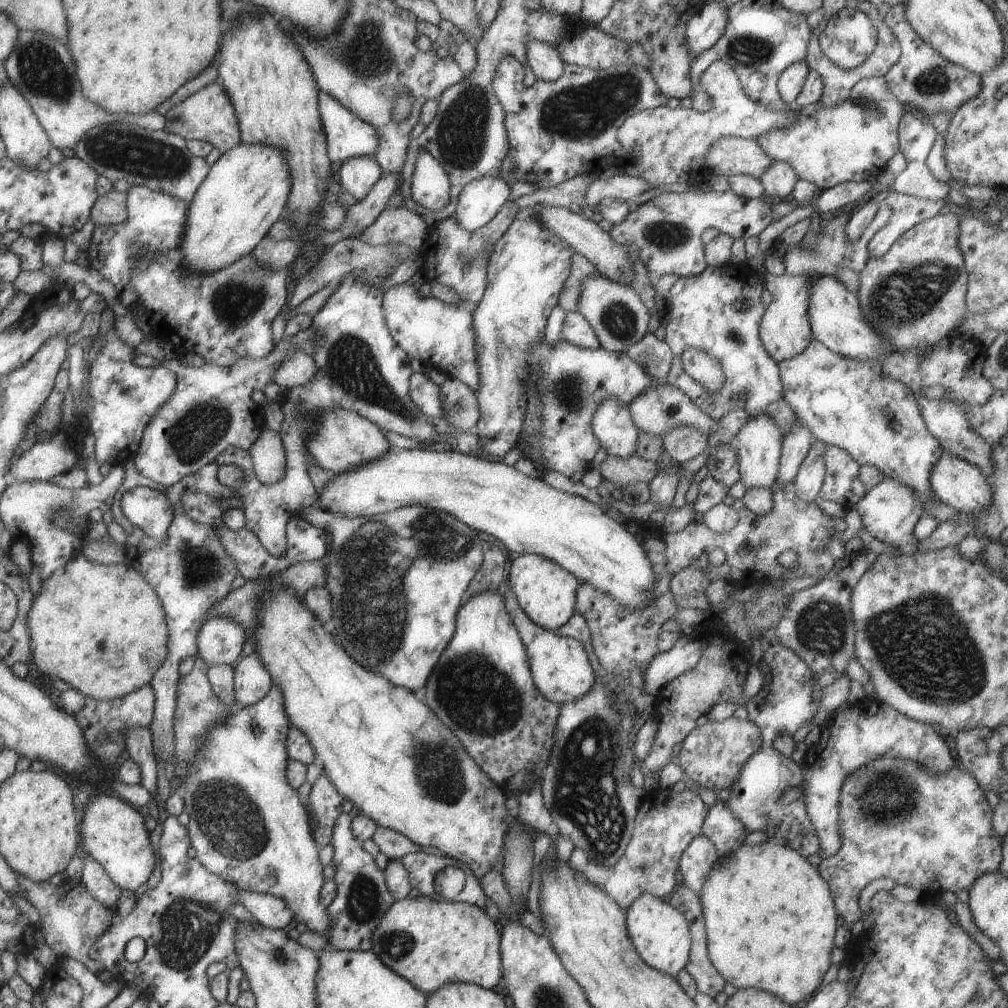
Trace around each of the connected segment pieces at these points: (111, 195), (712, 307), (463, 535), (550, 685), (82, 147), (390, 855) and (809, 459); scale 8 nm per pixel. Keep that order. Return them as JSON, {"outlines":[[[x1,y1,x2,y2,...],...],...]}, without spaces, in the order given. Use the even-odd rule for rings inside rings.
{"outlines":[[[111,190,98,196,89,214,89,220,94,226,118,225,125,220,127,191]],[[731,264,721,267,707,265,700,274,678,277,669,288,666,314,660,317,661,325,666,329,665,342,674,357,665,380,692,402,703,394,709,394,709,390,705,390,682,370,681,352,685,348,695,348,717,360,723,379,719,394,723,398,733,398,737,394,745,396,747,415,771,416,775,426,781,430,781,436,785,436,797,418,781,398,782,383,777,363,765,352,758,336,759,322,766,308,760,300,763,284,761,277,752,270]],[[318,505,305,506,299,517,323,528,329,537,324,588,331,596,331,628,345,654,393,686,420,694,441,652,455,632,457,610,469,580,482,562,477,532,451,514,417,505,405,506,376,516,335,516]],[[509,584,505,592,502,593,502,597,505,610,511,616,513,626,525,648,529,671,537,691,541,692,547,701,558,706,581,700,581,696,589,694,589,690,593,688,597,679,583,646,573,638,556,636,553,631,543,630,537,624,533,624,521,611]],[[111,122,93,126,71,148,72,155,85,162,97,176,113,182,125,180,129,186,141,185,151,191,166,192,185,204,191,204,197,188,205,180,209,167,203,158,192,156,187,151,186,141,164,129,143,130,127,126,125,122]],[[377,827,373,836,372,842,375,842,379,853,383,854,388,860,399,861,405,854,413,852,424,852,435,856,445,856,445,854,435,847,421,847,413,844,405,836,395,832,389,828]],[[813,440,807,456,799,464,799,470,793,480,793,492,795,492,797,500,814,502,815,497,819,495,825,477,825,464,821,460,823,448,825,448,823,442]]]}

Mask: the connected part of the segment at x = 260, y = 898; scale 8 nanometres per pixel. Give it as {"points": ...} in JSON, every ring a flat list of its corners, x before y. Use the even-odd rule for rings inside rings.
{"points":[[237,892,237,900,253,917,254,921,269,930,283,929,293,919,293,914,281,898,269,894]]}

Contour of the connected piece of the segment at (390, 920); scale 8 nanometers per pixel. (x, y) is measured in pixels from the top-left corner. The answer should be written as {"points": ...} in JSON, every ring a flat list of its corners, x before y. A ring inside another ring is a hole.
{"points":[[427,896,394,901,373,930,371,943,370,950,382,964,423,993,457,982,492,989,502,977,499,923,494,923,481,908,466,903,435,901]]}

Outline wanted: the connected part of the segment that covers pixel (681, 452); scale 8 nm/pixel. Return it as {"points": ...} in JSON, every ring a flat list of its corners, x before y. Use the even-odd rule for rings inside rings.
{"points":[[677,426,662,436,664,453,679,465,705,450,707,438,693,426]]}

